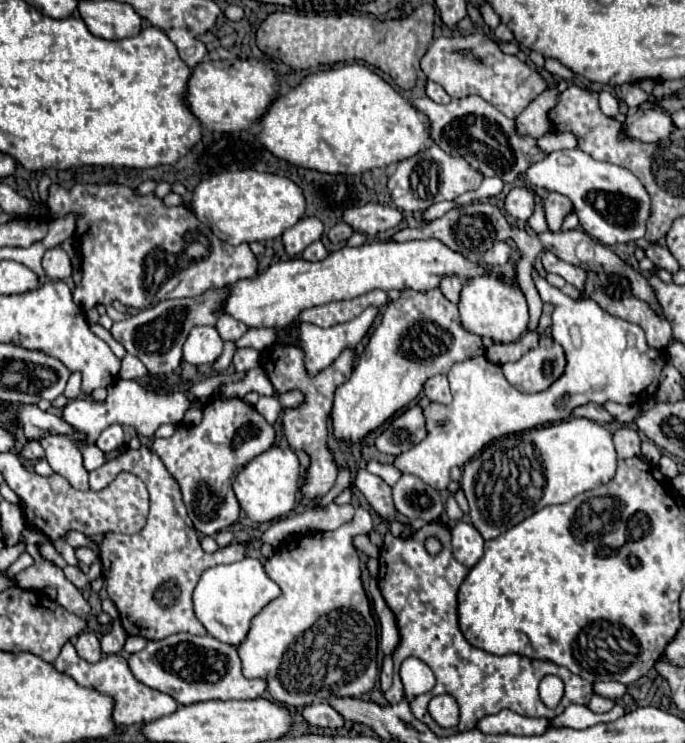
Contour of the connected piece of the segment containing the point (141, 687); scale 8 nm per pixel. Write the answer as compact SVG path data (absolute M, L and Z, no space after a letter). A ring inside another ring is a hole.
M67 642L59 654L59 658L53 662L53 666L63 672L63 674L69 674L77 684L81 686L87 686L87 688L95 688L103 694L109 694L113 700L115 700L115 708L113 708L113 720L119 724L119 726L131 726L131 724L139 724L139 722L151 722L151 720L157 720L161 716L167 716L167 714L173 714L179 704L169 696L169 694L163 694L159 690L153 690L145 684L141 684L133 672L129 670L129 664L123 656L119 654L111 654L111 656L103 656L99 662L95 664L89 664L85 662L83 658L77 656L75 652L75 646L71 642Z

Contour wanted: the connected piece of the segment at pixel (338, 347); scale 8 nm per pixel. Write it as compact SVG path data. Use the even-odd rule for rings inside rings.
M369 306L369 308L365 308L357 318L353 318L351 322L343 322L343 324L331 326L331 328L319 328L319 326L315 326L315 324L301 322L299 334L297 334L295 338L289 336L289 334L285 334L285 336L279 336L277 342L279 342L279 344L293 344L293 346L301 348L301 350L305 352L305 370L307 370L309 376L315 376L315 374L319 374L321 370L325 370L327 366L331 366L331 364L337 360L337 356L339 356L345 348L355 348L355 346L363 340L363 336L367 334L367 330L369 330L371 324L373 324L377 312L379 312L379 310L377 310L375 306Z

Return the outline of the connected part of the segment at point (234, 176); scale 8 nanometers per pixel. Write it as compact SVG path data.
M237 170L203 180L193 192L193 212L213 230L213 234L217 234L217 238L237 246L241 242L263 242L281 236L303 218L305 198L301 188L285 176Z

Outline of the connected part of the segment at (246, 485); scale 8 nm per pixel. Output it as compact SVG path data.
M273 446L253 458L243 472L235 480L235 494L237 500L253 522L271 522L287 516L295 506L297 496L297 482L299 482L299 460L291 448Z

